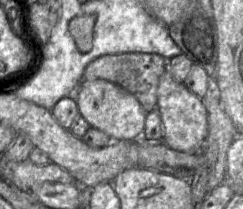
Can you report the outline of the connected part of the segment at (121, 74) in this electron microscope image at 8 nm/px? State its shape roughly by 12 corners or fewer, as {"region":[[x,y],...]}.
{"region":[[155,53],[106,54],[81,82],[102,79],[156,109],[167,59]]}

